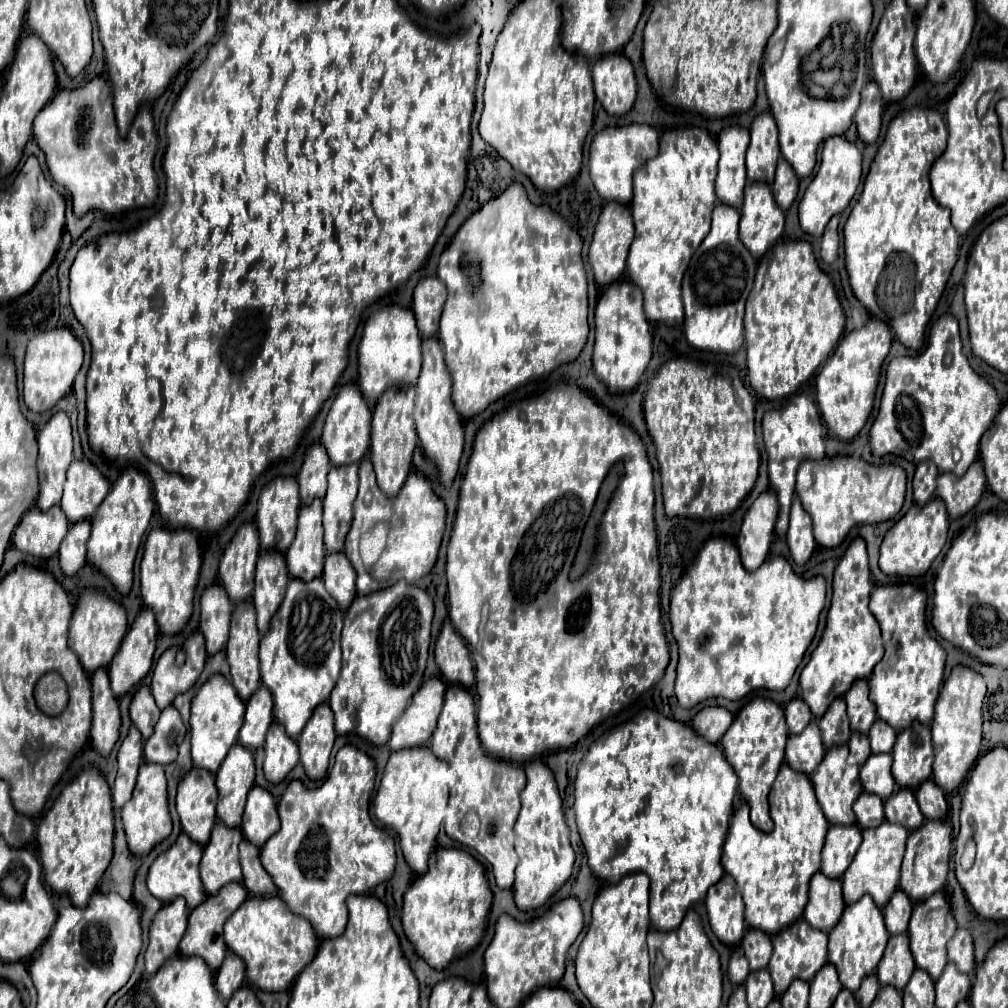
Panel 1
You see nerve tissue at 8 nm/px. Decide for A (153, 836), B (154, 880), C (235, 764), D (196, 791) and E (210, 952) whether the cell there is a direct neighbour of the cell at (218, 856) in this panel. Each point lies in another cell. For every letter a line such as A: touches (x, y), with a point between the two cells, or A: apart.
A: apart
B: touches (199, 873)
C: touches (227, 825)
D: touches (210, 834)
E: touches (223, 886)

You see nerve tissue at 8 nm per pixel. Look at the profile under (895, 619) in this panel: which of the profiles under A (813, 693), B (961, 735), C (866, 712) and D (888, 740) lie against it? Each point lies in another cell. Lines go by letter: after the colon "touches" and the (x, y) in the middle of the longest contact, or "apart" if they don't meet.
A: touches (880, 632)
B: touches (936, 700)
C: touches (871, 700)
D: touches (887, 724)

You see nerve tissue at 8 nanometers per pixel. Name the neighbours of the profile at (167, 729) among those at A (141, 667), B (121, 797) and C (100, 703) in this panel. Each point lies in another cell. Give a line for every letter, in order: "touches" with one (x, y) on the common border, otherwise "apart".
A: apart
B: touches (143, 751)
C: apart

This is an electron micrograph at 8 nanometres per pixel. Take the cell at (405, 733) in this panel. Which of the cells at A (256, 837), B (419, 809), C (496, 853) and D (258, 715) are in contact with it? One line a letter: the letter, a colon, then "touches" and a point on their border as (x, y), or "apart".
A: apart
B: touches (409, 747)
C: touches (439, 714)
D: apart

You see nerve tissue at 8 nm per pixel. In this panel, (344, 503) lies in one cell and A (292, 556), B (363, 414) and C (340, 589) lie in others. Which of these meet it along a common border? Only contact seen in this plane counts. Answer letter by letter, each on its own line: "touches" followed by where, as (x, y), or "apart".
A: touches (322, 527)
B: touches (345, 465)
C: touches (335, 552)

